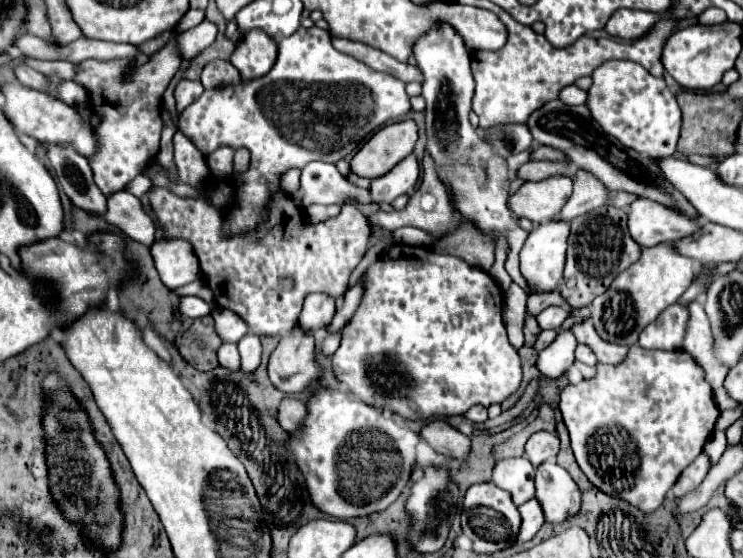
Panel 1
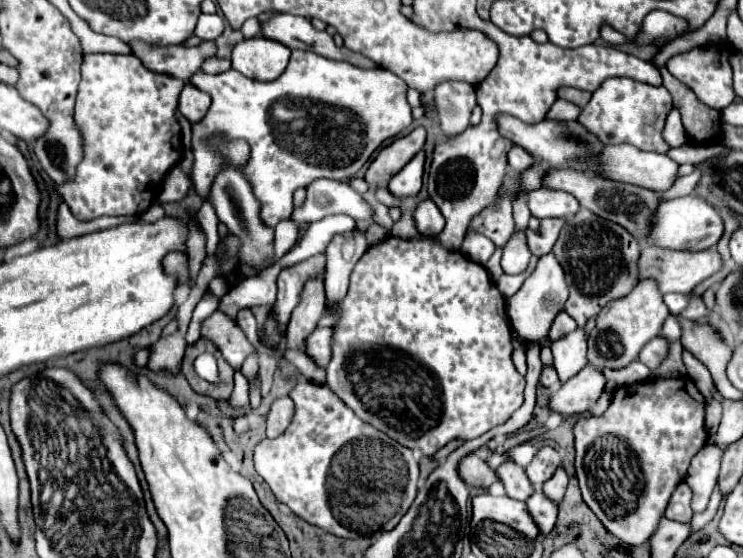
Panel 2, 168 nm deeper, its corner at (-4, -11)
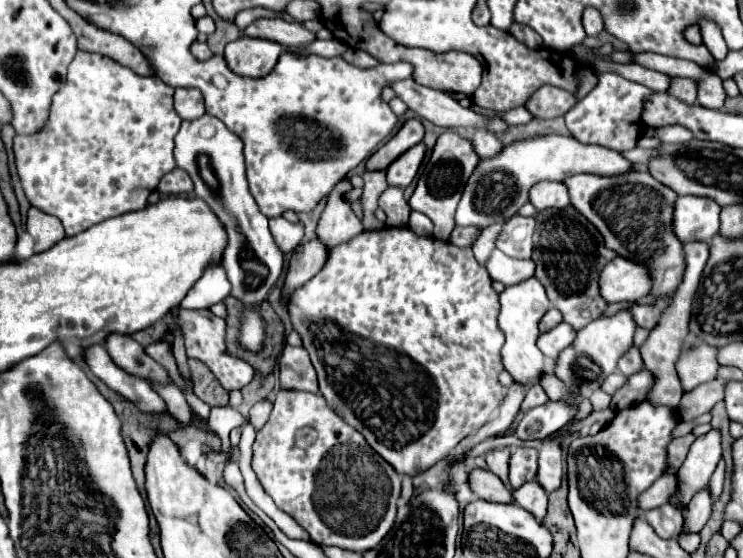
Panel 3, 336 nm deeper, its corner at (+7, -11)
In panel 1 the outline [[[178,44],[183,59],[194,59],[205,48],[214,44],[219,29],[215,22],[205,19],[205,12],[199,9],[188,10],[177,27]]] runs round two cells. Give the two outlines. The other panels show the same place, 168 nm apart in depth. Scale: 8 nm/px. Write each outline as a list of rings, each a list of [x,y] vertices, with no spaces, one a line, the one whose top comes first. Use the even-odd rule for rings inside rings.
[[[190,9],[185,13],[183,18],[181,18],[181,21],[179,24],[177,24],[177,27],[174,30],[176,33],[186,32],[186,30],[189,30],[197,26],[197,24],[200,24],[204,19],[205,12],[203,10]]]
[[[202,20],[197,26],[178,33],[178,44],[183,59],[194,59],[201,54],[205,48],[214,44],[219,29],[215,22]]]

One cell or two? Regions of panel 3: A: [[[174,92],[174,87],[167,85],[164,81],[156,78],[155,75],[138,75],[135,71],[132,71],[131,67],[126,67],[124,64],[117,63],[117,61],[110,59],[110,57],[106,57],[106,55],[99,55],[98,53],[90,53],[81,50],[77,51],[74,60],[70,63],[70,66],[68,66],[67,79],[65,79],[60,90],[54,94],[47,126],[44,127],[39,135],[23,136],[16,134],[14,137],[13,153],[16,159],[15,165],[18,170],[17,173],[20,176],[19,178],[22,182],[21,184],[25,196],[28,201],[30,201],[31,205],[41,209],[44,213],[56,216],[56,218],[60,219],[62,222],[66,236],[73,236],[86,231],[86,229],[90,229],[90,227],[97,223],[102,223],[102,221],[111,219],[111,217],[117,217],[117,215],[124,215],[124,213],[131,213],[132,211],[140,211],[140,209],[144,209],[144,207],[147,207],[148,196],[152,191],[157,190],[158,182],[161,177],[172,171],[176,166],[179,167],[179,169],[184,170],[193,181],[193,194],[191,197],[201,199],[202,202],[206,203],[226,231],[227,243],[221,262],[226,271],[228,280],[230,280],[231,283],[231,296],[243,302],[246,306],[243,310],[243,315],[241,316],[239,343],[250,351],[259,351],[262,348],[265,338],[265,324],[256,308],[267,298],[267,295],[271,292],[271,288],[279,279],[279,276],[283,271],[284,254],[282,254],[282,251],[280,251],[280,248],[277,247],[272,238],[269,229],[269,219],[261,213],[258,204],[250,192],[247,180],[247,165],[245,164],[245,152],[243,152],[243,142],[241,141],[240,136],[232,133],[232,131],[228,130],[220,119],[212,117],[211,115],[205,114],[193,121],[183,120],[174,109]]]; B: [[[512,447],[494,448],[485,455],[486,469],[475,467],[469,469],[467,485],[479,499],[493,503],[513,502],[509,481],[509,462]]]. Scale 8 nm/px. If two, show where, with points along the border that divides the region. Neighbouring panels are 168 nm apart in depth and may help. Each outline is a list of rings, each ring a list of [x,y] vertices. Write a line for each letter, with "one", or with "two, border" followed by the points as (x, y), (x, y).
A: two, border (183, 120), (173, 138), (174, 146), (172, 153), (177, 165)
B: two, border (487, 470), (495, 474), (512, 490)

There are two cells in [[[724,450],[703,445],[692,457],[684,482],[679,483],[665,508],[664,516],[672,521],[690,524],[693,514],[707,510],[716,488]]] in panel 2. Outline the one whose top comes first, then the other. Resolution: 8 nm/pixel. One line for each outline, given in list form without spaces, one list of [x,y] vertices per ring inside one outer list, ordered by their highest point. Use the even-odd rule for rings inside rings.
[[[703,445],[692,457],[684,482],[692,491],[691,508],[694,514],[707,510],[708,503],[716,488],[718,473],[724,450],[715,445]]]
[[[687,482],[679,483],[665,508],[664,516],[672,521],[690,524],[694,511],[691,508],[692,491]]]

